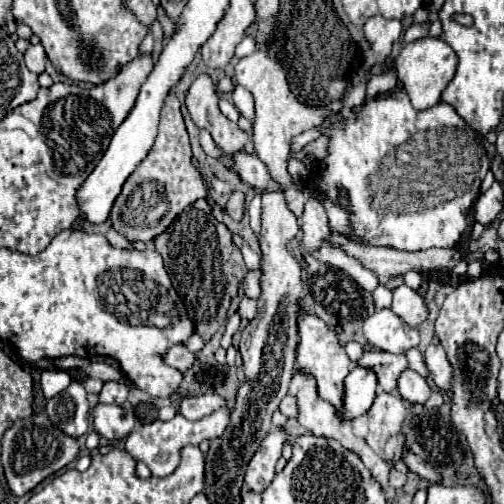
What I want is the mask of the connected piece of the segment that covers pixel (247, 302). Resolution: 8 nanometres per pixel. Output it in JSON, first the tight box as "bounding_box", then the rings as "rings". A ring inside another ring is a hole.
{"bounding_box":[238,298,256,320],"rings":[[[242,298],[242,302],[240,302],[240,308],[238,308],[238,312],[240,312],[240,316],[242,316],[242,320],[252,320],[254,316],[256,316],[256,302],[252,300],[252,298]]]}

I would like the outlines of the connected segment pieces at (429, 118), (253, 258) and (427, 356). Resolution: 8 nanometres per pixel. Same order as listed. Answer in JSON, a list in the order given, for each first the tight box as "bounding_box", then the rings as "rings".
[{"bounding_box":[306,88,490,252],"rings":[[[398,88],[368,98],[352,120],[338,118],[324,126],[322,134],[328,138],[324,170],[318,182],[306,182],[306,186],[326,188],[350,212],[354,238],[406,252],[458,244],[490,160],[480,134],[450,104],[438,102],[434,108],[414,110],[404,88]]]},{"bounding_box":[234,236,260,270],"rings":[[[234,236],[234,244],[240,248],[240,252],[242,252],[242,256],[244,256],[246,266],[248,266],[250,270],[258,270],[258,268],[260,268],[260,254],[252,252],[252,250],[248,248],[248,244],[246,244],[240,236]]]},{"bounding_box":[424,344,452,396],"rings":[[[430,344],[424,352],[424,362],[426,362],[426,368],[432,376],[432,380],[436,382],[436,386],[440,390],[444,390],[448,396],[450,394],[450,376],[452,376],[452,368],[450,368],[450,362],[446,358],[446,352],[442,346],[434,346]]]}]

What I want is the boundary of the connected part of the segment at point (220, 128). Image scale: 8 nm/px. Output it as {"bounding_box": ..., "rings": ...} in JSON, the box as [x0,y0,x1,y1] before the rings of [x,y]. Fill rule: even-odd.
{"bounding_box":[186,74,248,156],"rings":[[[202,74],[190,86],[186,96],[186,108],[198,128],[204,128],[212,134],[216,144],[232,156],[236,150],[246,148],[248,134],[232,124],[220,110],[218,110],[218,94],[216,84],[210,80],[208,74]]]}

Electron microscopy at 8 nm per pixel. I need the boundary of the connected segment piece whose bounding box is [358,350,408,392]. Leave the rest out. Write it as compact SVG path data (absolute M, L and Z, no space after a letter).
M382 350L364 352L358 364L376 372L378 386L384 392L394 392L398 386L398 376L408 368L408 360L404 354L390 354Z

